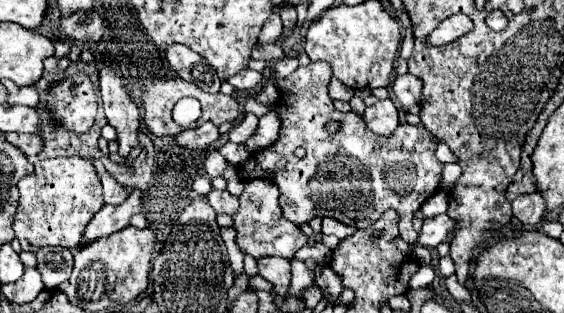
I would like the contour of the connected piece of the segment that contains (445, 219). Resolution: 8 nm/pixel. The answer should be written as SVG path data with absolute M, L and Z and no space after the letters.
M438 214L434 218L424 220L420 230L420 238L416 244L426 248L436 248L440 242L450 242L456 236L456 222L448 214Z

